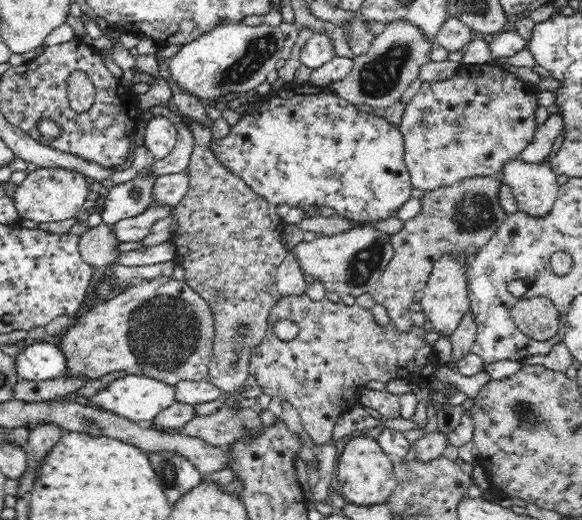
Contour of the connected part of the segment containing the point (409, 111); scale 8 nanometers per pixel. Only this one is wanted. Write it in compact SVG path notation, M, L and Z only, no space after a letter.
M494 63L462 65L450 79L423 83L419 93L406 104L398 125L404 140L405 166L409 170L412 186L426 192L449 187L468 177L494 177L509 159L520 158L521 151L535 137L538 107L534 87Z

